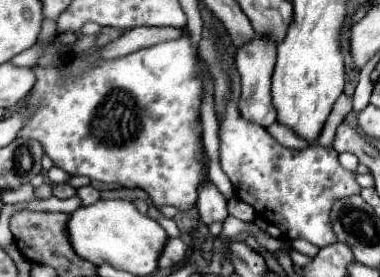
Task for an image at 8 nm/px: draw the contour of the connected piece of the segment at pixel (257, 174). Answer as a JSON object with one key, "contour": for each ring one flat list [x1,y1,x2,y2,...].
{"contour":[[210,17,210,35,216,41,220,41,218,59,226,65,230,81,226,107,222,111,218,127,218,139,220,139,220,167,232,181,236,197,252,205,256,217,276,225,286,241,304,239,308,243,314,243,316,247,336,243,338,237,332,229,330,211,338,199,360,193,356,173,344,169,338,161,338,153,330,147,314,143,306,149,288,149,278,145,264,127,258,127,256,123,248,123,246,119,242,119,242,115,238,113,240,75,234,65,236,49,232,49,232,39,224,29,222,21,216,17]]}

